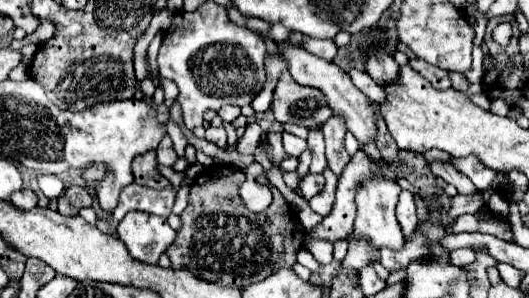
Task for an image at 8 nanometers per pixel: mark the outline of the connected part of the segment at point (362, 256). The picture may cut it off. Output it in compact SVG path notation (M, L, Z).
M349 237L349 253L347 257L341 261L343 269L361 269L365 265L369 265L371 261L377 261L379 253L369 253L369 249L365 249L365 241L353 241L353 237Z

